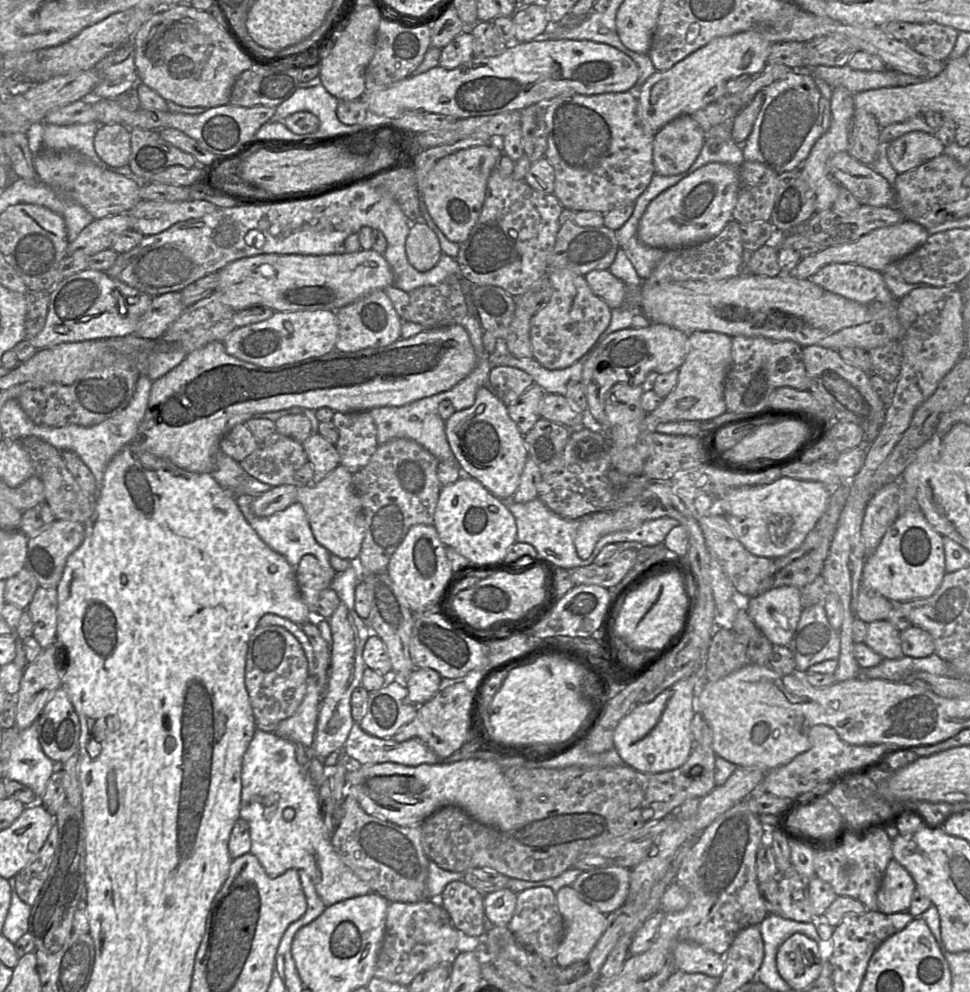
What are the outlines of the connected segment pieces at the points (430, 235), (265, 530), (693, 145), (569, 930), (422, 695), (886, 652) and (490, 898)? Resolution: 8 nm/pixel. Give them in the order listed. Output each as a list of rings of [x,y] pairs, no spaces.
[[[412,221],[405,242],[407,260],[419,272],[431,270],[442,254],[436,234],[422,221]]]
[[[236,494],[236,503],[243,513],[245,519],[255,530],[261,540],[267,544],[272,550],[284,556],[287,562],[295,569],[304,555],[313,555],[319,562],[321,568],[327,574],[330,580],[336,576],[335,570],[329,562],[329,551],[321,546],[312,533],[306,513],[302,505],[298,502],[291,504],[286,509],[276,512],[267,517],[256,516],[251,509],[251,503],[255,497],[249,495]]]
[[[682,115],[667,123],[654,135],[655,174],[672,176],[687,171],[704,143],[705,132],[691,115]]]
[[[571,886],[561,888],[556,901],[564,922],[564,938],[554,961],[568,967],[590,954],[606,928],[607,915],[584,902]]]
[[[416,668],[406,680],[409,700],[417,706],[423,705],[440,690],[442,677],[431,668]]]
[[[877,620],[867,624],[865,642],[868,647],[878,653],[883,659],[899,659],[904,656],[901,643],[900,631],[888,620]]]
[[[509,888],[484,895],[485,919],[489,925],[508,926],[517,903],[517,893]]]

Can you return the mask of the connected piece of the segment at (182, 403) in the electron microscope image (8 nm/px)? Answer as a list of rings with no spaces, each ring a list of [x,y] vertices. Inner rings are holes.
[[[453,324],[441,328],[425,329],[424,331],[414,335],[408,339],[400,338],[396,342],[377,348],[365,348],[355,352],[342,352],[334,348],[330,352],[315,358],[310,358],[297,363],[288,364],[276,368],[263,368],[255,364],[245,362],[228,354],[222,342],[213,341],[197,350],[189,353],[185,359],[173,370],[153,381],[150,398],[146,410],[145,417],[141,422],[137,436],[133,442],[138,449],[143,452],[152,454],[156,457],[166,459],[180,468],[196,473],[211,473],[214,469],[215,455],[220,451],[220,440],[236,425],[246,423],[249,419],[254,418],[267,412],[275,412],[293,407],[307,408],[317,410],[319,408],[329,408],[334,412],[349,413],[369,411],[376,407],[399,407],[415,402],[419,399],[429,397],[440,392],[447,391],[467,377],[475,368],[477,356],[471,344],[469,335],[465,328],[460,324]]]

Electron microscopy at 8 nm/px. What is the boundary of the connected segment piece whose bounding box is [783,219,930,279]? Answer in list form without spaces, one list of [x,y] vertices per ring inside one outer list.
[[[905,219],[901,223],[875,229],[854,242],[827,247],[805,258],[800,258],[800,261],[789,272],[783,274],[789,274],[797,279],[808,279],[819,269],[832,263],[857,264],[883,273],[886,266],[913,252],[924,244],[929,236],[925,227]]]

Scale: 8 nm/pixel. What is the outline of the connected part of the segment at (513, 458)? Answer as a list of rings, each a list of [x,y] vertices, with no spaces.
[[[479,388],[471,407],[455,411],[445,420],[445,435],[467,476],[479,481],[500,500],[513,499],[529,454],[523,435],[508,415],[507,406],[489,388]]]

